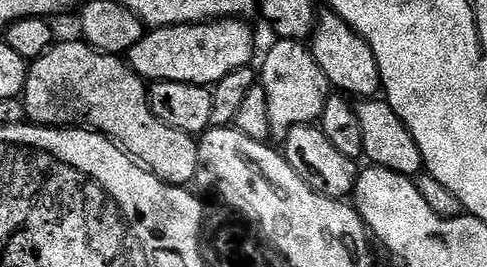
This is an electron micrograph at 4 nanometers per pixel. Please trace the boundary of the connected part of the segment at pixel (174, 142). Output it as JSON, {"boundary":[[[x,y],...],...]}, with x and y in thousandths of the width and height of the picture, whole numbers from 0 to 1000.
{"boundary":[[[158,142],[136,165],[111,161],[84,213],[62,236],[47,371],[53,438],[66,461],[94,479],[170,479],[205,494],[273,588],[300,644],[324,659],[337,689],[388,697],[409,648],[413,610],[405,573],[407,528],[380,494],[343,472],[314,423],[300,303],[248,210],[199,195]]]}

